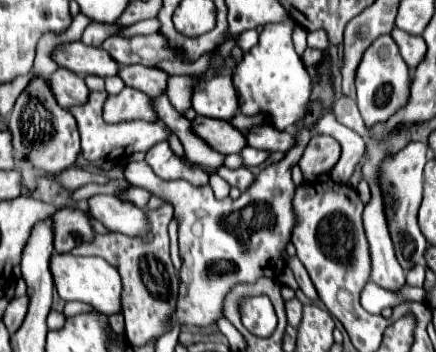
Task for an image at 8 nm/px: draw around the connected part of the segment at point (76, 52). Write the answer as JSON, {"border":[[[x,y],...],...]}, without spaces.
{"border":[[[82,41],[58,47],[52,57],[60,67],[70,69],[82,77],[114,77],[120,71],[118,63],[114,63],[114,59],[110,59],[110,55],[102,47],[90,47]]]}

